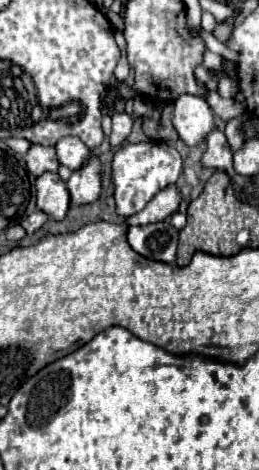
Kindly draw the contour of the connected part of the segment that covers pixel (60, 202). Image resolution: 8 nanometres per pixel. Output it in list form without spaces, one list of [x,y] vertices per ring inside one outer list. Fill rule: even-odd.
[[[44,173],[36,179],[36,189],[38,189],[38,209],[48,213],[56,221],[62,221],[70,207],[66,183],[56,173]]]

